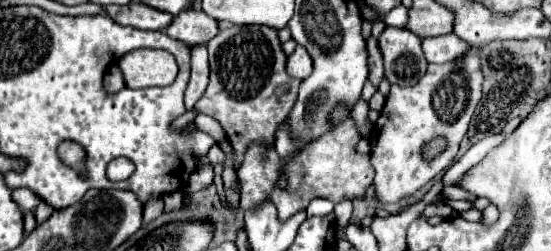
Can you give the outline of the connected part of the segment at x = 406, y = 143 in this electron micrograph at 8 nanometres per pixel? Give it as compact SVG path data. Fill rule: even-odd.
M470 50L460 60L450 60L448 64L428 64L426 74L416 86L410 86L410 88L392 86L390 96L376 122L376 128L372 126L372 134L370 134L370 162L374 168L372 186L374 186L374 200L378 204L382 206L396 204L402 198L412 196L414 192L418 192L422 186L426 186L432 178L436 178L440 172L444 172L452 164L452 160L458 154L460 142L468 132L470 118L482 98L482 82L484 82L484 74L480 72L480 54L478 50ZM452 72L464 74L468 82L468 104L456 120L446 122L446 120L440 120L440 116L436 114L432 106L432 94L436 86L444 78L448 78ZM436 138L444 138L446 148L438 156L426 158L424 148Z

